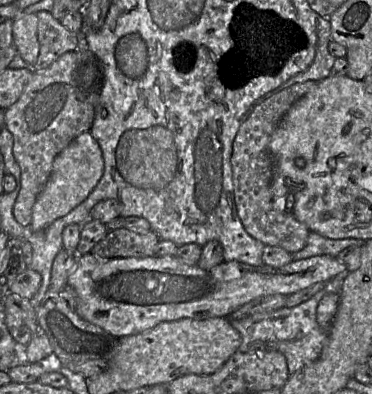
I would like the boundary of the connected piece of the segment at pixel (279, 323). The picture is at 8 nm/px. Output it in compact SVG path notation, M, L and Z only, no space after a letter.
M337 276L327 281L322 290L294 307L284 306L274 311L255 313L243 319L230 319L230 324L241 335L241 344L238 350L241 352L256 349L277 350L286 358L289 375L316 360L323 350L328 332L322 329L316 321L317 305L326 294L340 295L343 276Z

